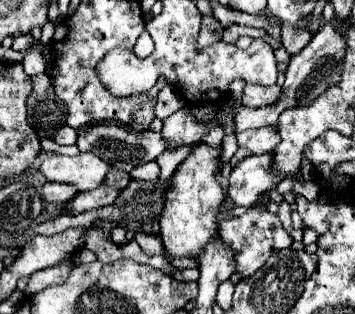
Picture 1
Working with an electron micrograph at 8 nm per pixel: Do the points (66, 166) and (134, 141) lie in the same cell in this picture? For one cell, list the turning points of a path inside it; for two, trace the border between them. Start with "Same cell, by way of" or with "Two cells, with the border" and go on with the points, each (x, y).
Two cells, with the border (80, 153), (92, 152), (93, 154), (95, 154), (95, 156), (99, 156), (99, 158), (102, 158), (107, 164), (110, 164), (113, 170)

